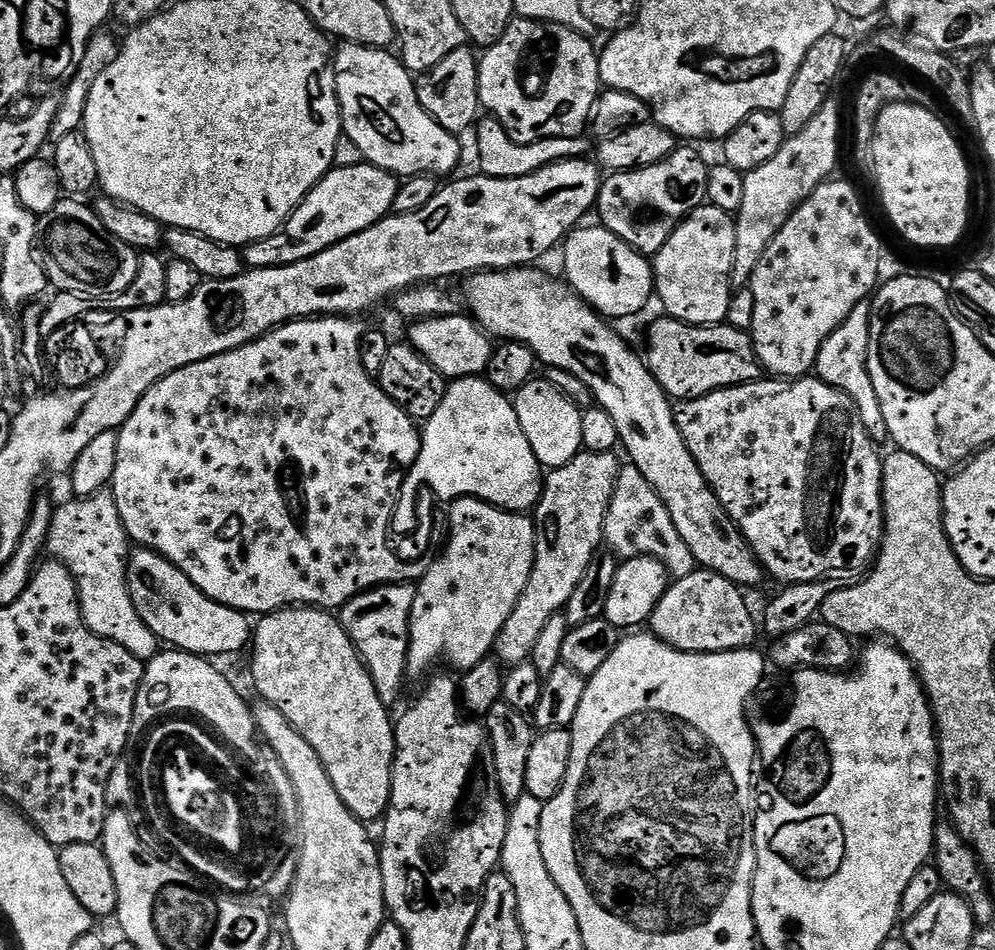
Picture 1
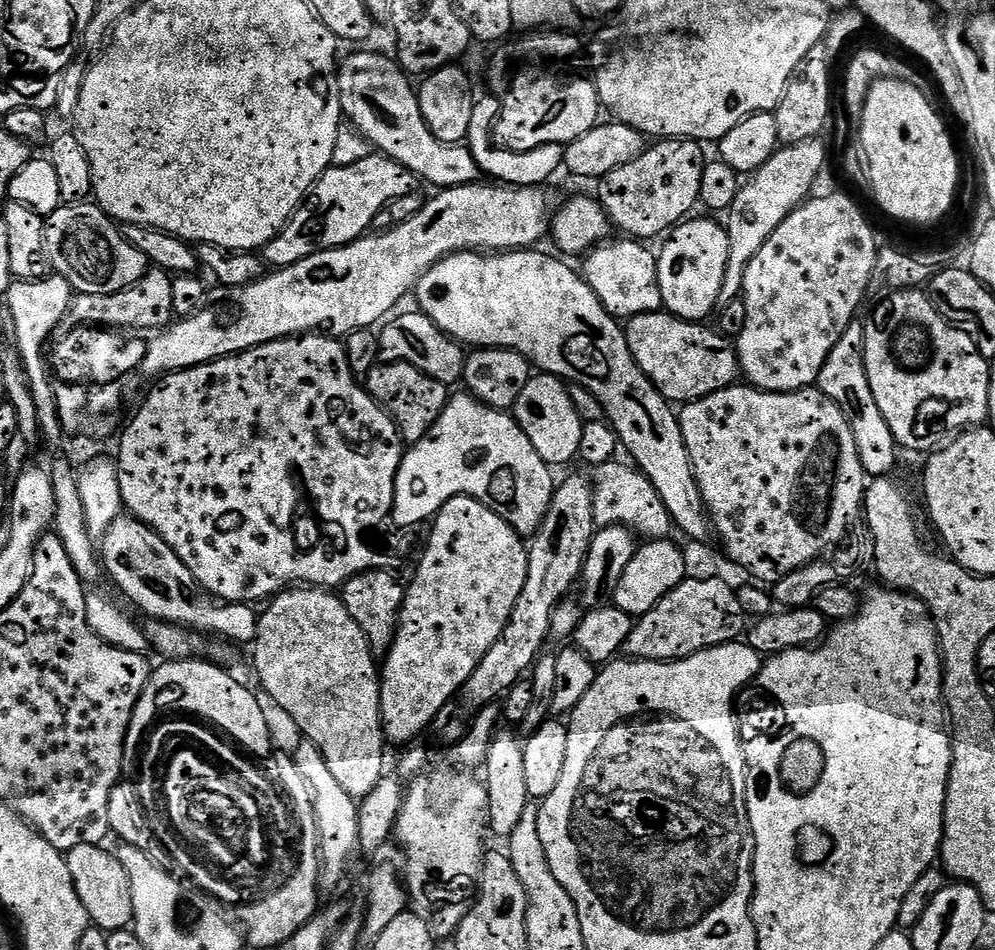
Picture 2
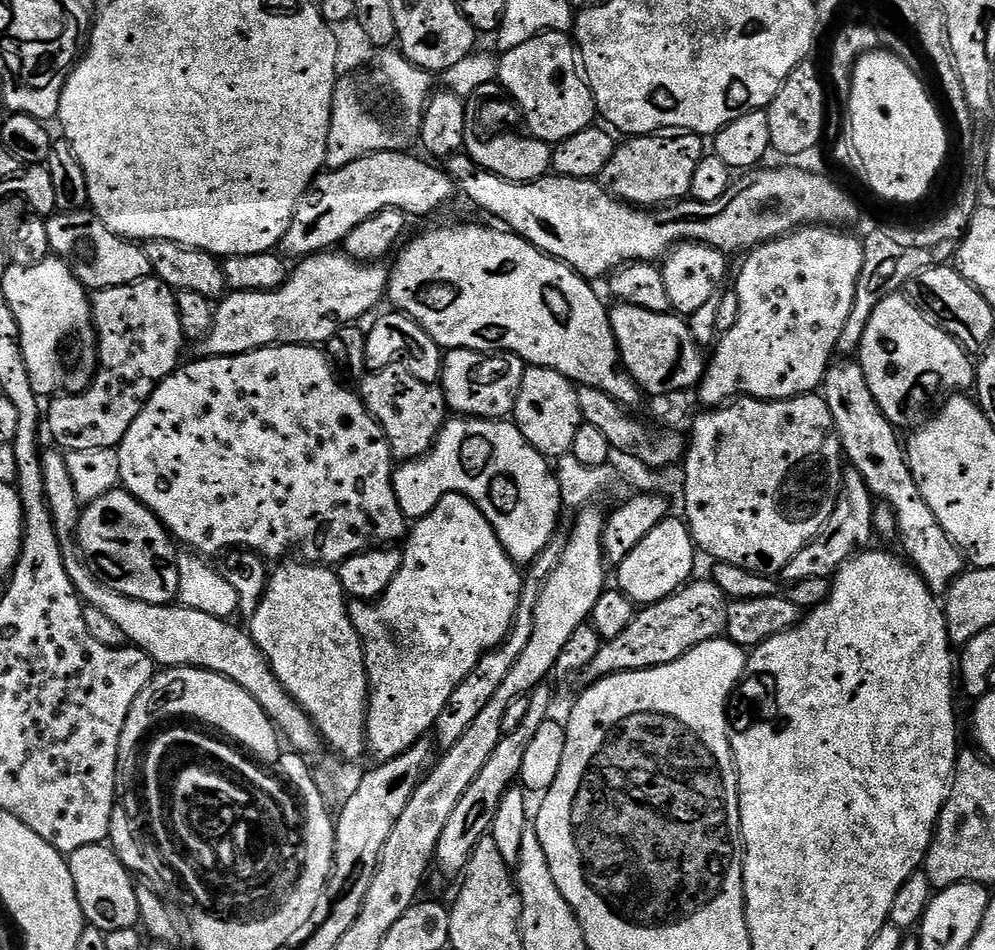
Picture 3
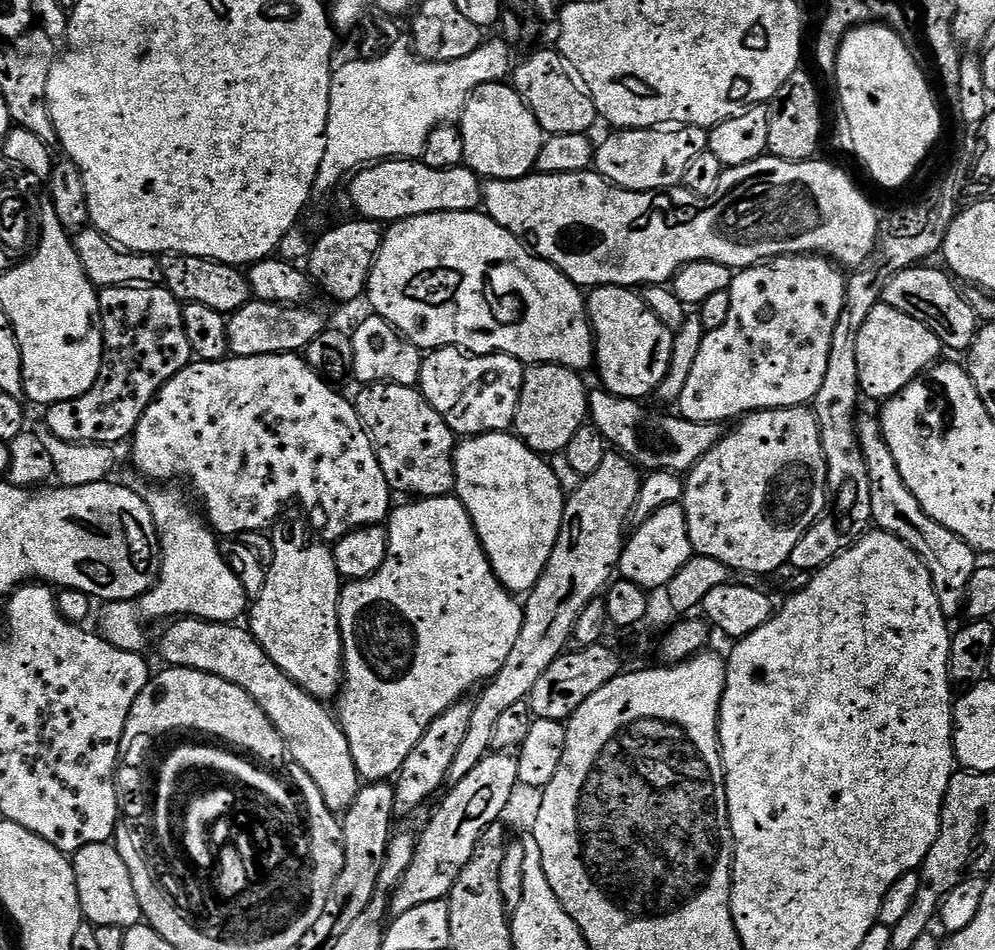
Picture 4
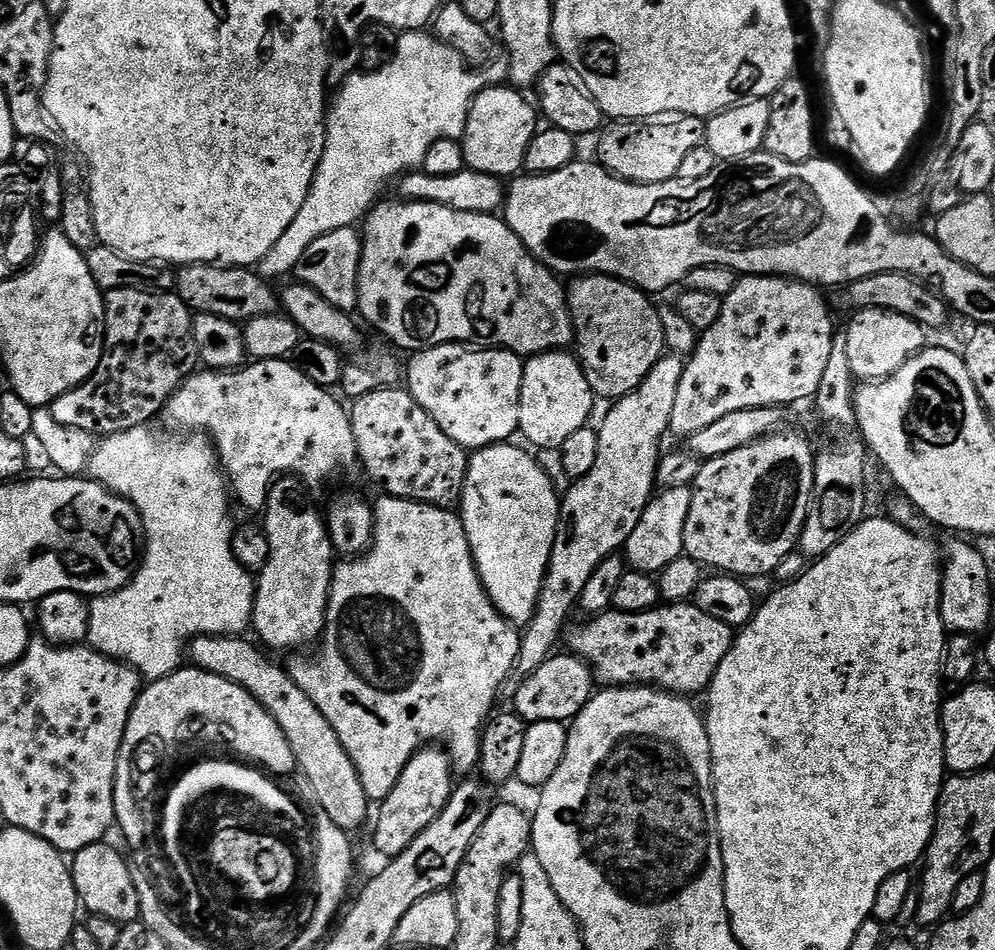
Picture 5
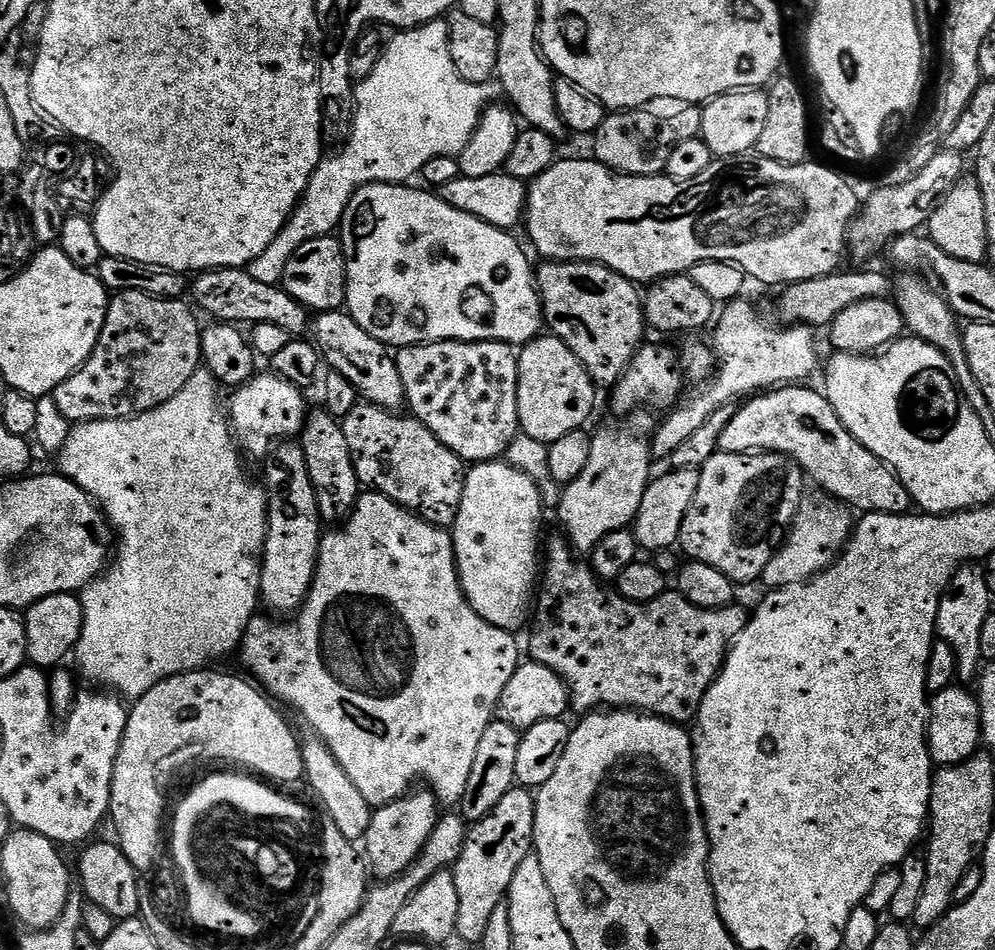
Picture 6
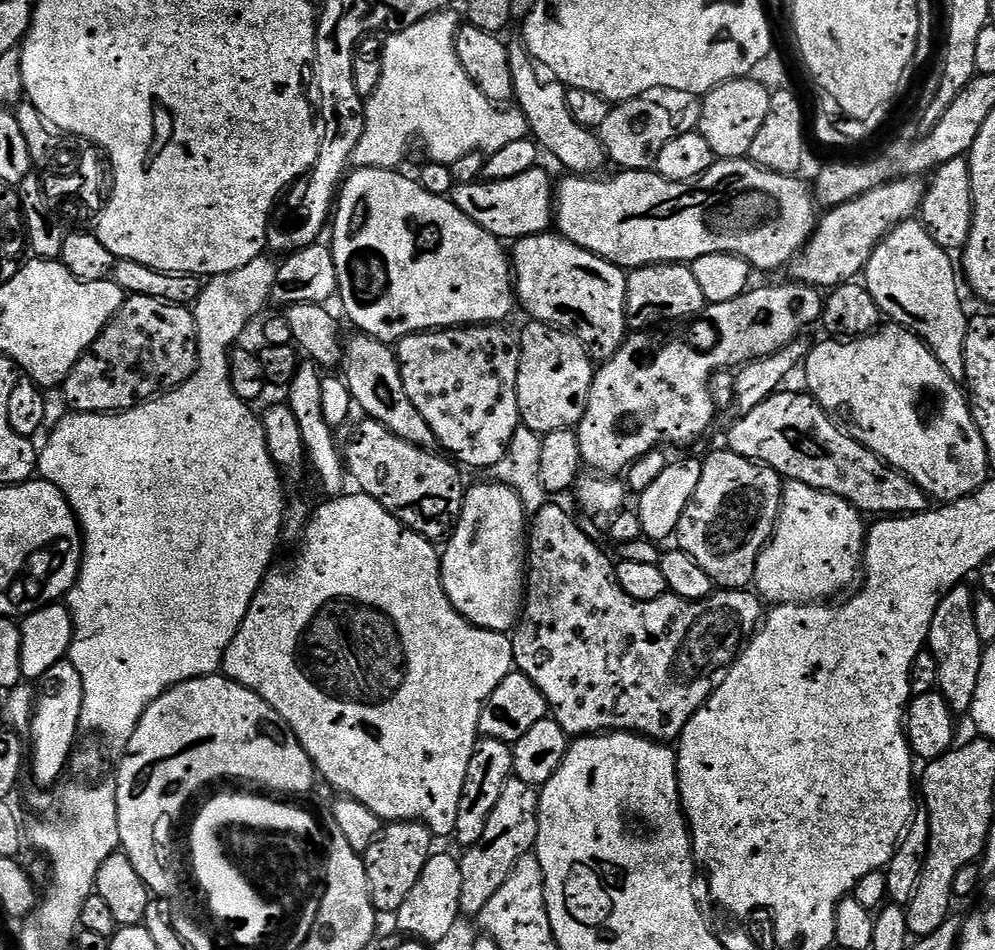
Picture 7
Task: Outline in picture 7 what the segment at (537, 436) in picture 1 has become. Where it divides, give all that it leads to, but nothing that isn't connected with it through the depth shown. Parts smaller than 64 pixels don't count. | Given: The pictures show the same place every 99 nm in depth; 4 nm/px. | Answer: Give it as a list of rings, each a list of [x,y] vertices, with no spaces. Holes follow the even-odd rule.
[[[532,322],[529,325],[518,336],[518,406],[523,427],[541,434],[563,428],[575,429],[586,414],[594,361],[588,349],[579,344],[570,333],[553,328],[551,324]]]

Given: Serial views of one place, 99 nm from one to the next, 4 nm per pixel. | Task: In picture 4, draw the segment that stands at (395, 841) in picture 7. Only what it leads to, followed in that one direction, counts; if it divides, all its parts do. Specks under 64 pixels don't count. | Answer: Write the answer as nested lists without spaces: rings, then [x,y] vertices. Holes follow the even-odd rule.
[[[471,699],[459,700],[450,710],[438,714],[434,722],[418,738],[418,746],[406,754],[406,762],[400,767],[398,775],[394,780],[396,789],[396,809],[397,813],[412,812],[415,808],[420,808],[436,791],[439,793],[445,787],[444,782],[449,781],[448,771],[450,762],[458,754],[458,749],[462,746],[462,741],[466,738],[466,733],[470,727],[470,717],[474,714],[474,703]]]

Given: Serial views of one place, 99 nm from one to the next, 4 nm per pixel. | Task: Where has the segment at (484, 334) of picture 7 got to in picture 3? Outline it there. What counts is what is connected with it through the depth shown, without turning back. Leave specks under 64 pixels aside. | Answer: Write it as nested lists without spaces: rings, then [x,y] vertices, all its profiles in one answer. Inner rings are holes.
[[[454,348],[444,352],[444,368],[440,371],[439,387],[444,390],[444,401],[457,417],[478,420],[502,420],[511,417],[516,410],[516,399],[522,386],[525,363],[520,356],[511,354],[489,354],[465,348]]]

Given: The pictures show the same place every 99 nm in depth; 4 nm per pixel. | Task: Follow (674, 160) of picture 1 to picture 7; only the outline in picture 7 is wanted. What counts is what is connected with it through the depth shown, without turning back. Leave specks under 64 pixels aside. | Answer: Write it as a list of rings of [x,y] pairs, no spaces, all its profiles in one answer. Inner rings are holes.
[[[688,92],[679,93],[680,126],[676,128],[676,116],[668,104],[660,100],[652,100],[651,95],[635,96],[632,100],[619,101],[606,114],[606,122],[598,130],[598,135],[604,143],[604,155],[612,160],[620,170],[643,172],[651,169],[656,163],[658,154],[666,142],[670,142],[680,132],[694,132],[700,127],[701,97],[691,96]]]

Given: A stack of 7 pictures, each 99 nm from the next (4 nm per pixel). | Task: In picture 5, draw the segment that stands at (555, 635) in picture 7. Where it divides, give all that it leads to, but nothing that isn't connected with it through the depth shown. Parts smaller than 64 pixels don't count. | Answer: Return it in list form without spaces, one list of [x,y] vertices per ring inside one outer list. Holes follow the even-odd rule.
[[[668,602],[645,612],[609,610],[583,622],[567,629],[567,651],[580,657],[601,685],[651,686],[685,698],[707,689],[734,639],[731,626],[702,614],[692,602]]]

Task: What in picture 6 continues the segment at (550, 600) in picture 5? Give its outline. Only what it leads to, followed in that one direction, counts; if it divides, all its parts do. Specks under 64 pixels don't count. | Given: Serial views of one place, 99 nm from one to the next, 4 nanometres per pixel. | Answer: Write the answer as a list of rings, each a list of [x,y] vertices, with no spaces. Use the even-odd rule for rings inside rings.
[[[604,428],[592,436],[586,470],[561,491],[558,505],[560,520],[568,531],[567,539],[577,553],[591,553],[602,538],[614,534],[614,530],[628,528],[635,521],[653,475],[652,464],[652,445],[647,435],[635,436],[628,428]]]

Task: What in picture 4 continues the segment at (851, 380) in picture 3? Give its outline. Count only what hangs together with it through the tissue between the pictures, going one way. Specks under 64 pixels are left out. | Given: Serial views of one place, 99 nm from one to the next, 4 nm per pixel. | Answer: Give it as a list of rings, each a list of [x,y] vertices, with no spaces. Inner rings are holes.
[[[861,419],[858,424],[862,458],[866,458],[866,474],[870,474],[870,510],[872,523],[881,532],[894,534],[906,546],[910,546],[922,558],[922,562],[930,570],[934,594],[938,598],[938,606],[942,606],[942,614],[949,618],[963,613],[968,598],[970,578],[978,567],[978,554],[958,534],[946,530],[910,494],[910,486],[902,482],[902,473],[898,471],[898,462],[890,452],[890,446],[880,428],[879,419]]]

